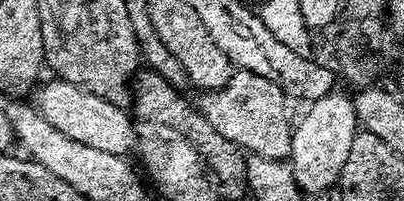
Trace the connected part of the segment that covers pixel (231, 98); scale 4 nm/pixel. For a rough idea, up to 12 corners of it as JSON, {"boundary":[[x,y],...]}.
{"boundary":[[236,68],[198,96],[242,150],[290,158],[293,117],[277,83]]}

